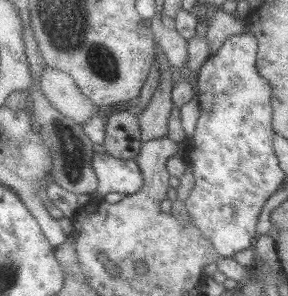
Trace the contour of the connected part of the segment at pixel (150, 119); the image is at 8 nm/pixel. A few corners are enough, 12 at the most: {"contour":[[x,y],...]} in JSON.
{"contour":[[154,46],[158,87],[138,114],[142,142],[163,138],[173,107],[172,68]]}

